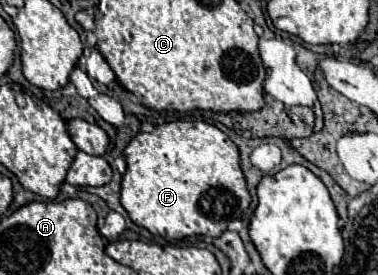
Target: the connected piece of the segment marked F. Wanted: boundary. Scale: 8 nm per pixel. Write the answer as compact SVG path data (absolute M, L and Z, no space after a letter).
M173 120L161 126L155 126L153 132L139 132L123 150L127 170L121 182L121 204L127 210L129 218L147 228L151 234L165 240L179 240L195 234L219 236L227 222L241 218L249 208L251 196L245 186L245 178L239 166L239 150L219 128L207 122L195 120Z

